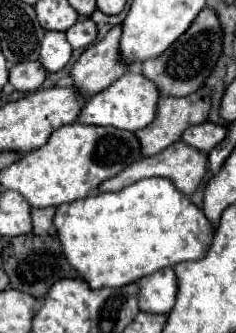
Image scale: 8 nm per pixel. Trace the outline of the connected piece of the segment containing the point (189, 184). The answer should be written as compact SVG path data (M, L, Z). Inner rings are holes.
M176 141L174 145L166 147L162 153L158 153L154 157L144 157L138 163L132 163L130 167L126 167L126 171L122 171L122 175L116 175L114 179L102 183L100 191L120 191L144 177L168 177L174 181L178 191L184 191L184 195L192 195L200 187L200 183L206 175L206 169L208 169L208 155L204 151L198 151L196 147L186 145L184 141Z

